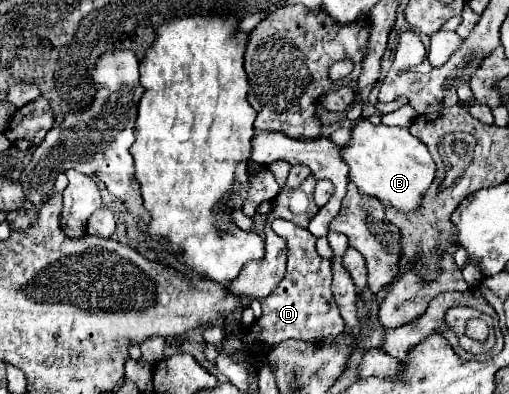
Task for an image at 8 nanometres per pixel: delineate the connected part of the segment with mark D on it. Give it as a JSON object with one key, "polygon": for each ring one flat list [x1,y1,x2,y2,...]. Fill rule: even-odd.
{"polygon":[[272,220,272,230,288,240,288,268,278,288,260,300,264,310,262,318,256,320,250,328,244,328,244,342,248,342,248,350,268,350,288,338,316,342,326,336,334,338,342,334,344,320,330,290,330,260,318,256,314,246,316,236,304,228,294,226,288,220]]}

